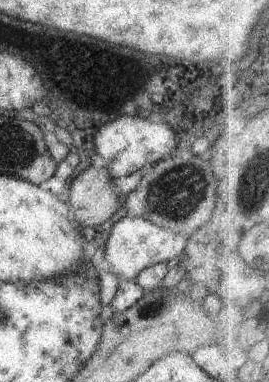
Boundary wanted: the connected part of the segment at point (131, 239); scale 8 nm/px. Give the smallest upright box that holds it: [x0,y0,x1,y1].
[105,217,187,282]

